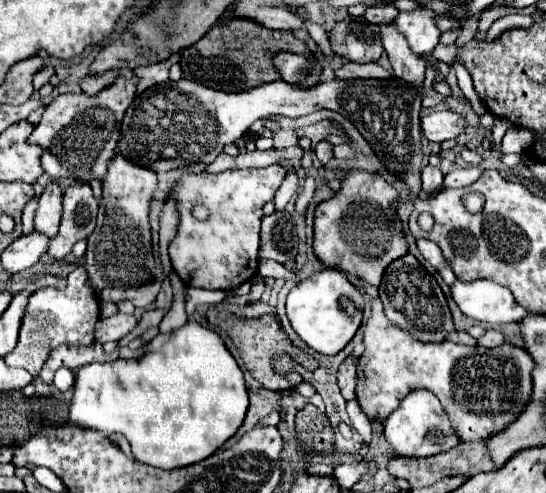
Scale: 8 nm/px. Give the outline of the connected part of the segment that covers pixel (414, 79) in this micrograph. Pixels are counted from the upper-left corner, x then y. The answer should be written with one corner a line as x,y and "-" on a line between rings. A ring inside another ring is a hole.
393,23
381,25
381,39
395,75
411,85
421,85
425,79
425,65
427,65
425,59
415,57
411,49
407,49
407,41
403,41
399,33
395,33

